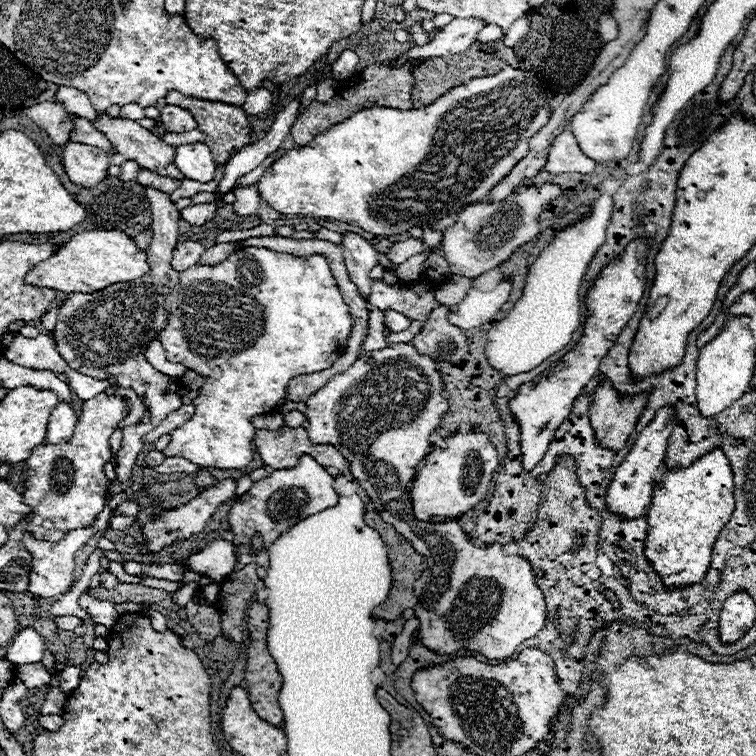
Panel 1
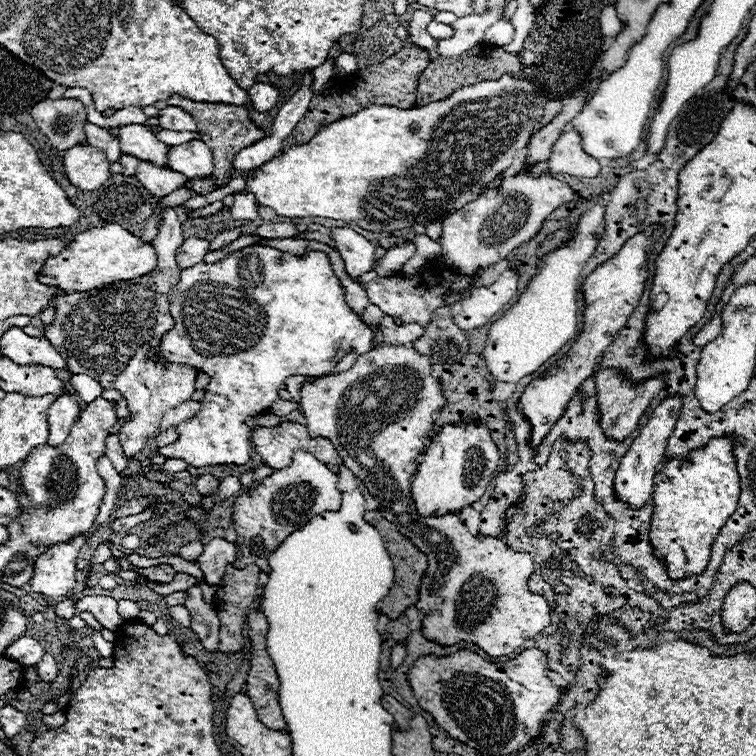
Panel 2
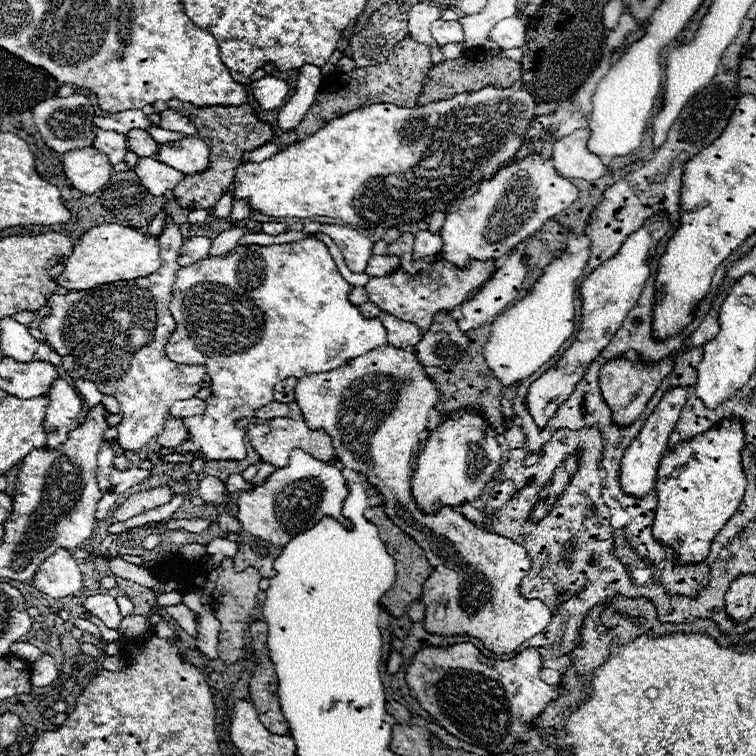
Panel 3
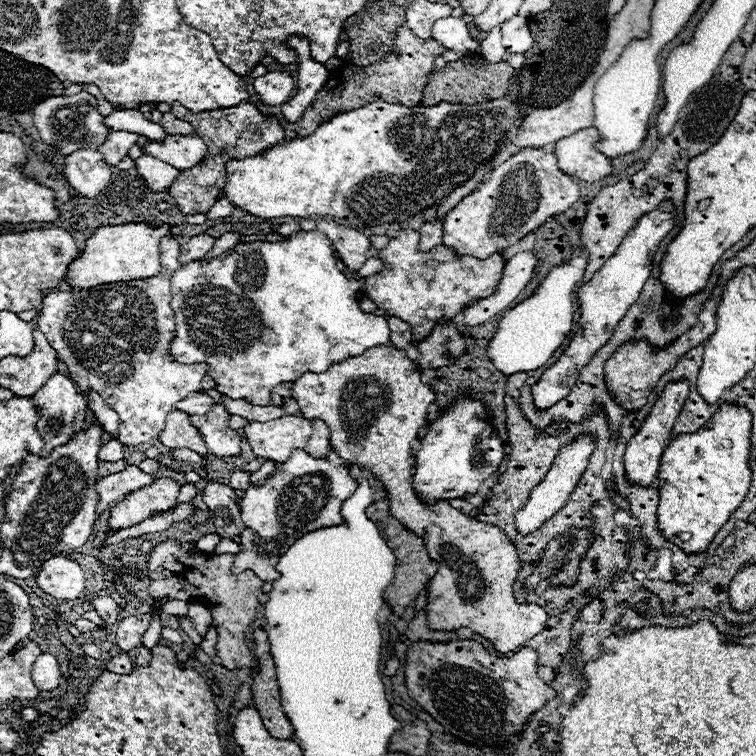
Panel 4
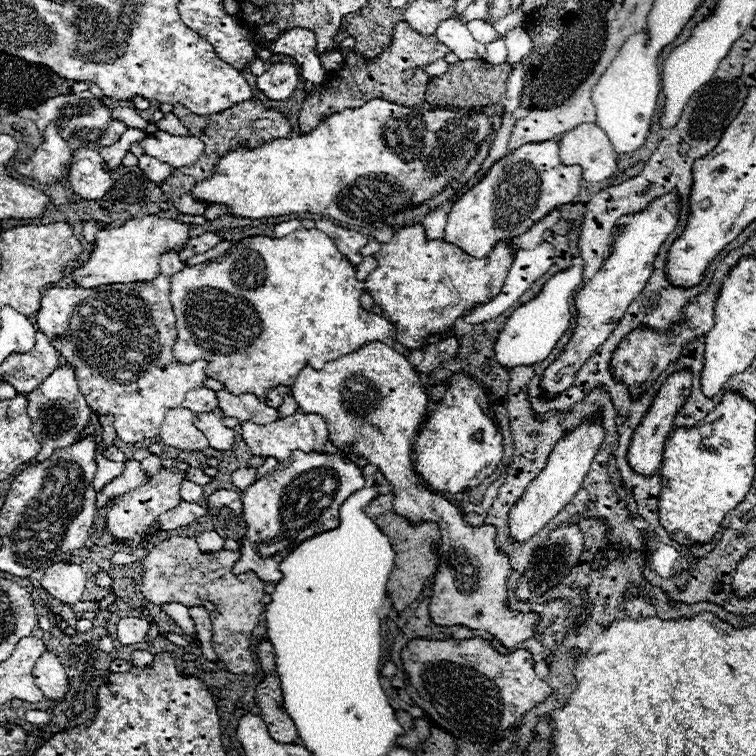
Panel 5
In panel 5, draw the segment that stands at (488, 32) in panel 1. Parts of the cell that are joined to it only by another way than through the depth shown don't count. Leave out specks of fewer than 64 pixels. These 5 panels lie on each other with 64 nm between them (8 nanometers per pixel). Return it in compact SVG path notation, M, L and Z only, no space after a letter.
M522 22L506 32L504 44L506 44L506 48L508 48L508 64L510 64L510 66L516 64L516 62L520 62L520 60L532 50L532 38L530 38L528 32L522 28Z

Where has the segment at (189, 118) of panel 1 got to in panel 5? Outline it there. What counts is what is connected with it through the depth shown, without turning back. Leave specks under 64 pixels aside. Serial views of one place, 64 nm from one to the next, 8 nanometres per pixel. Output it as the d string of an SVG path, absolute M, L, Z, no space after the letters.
M172 112L164 114L164 118L160 122L156 122L156 126L168 134L190 134L188 128L184 126L184 122L180 122Z

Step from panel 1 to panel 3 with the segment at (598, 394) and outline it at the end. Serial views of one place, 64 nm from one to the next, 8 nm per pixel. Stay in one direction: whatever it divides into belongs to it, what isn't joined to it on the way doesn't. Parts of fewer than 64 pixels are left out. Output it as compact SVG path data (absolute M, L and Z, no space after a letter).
M624 358L606 362L598 374L598 380L600 380L600 394L612 410L612 422L620 428L628 428L630 424L634 424L634 420L638 420L638 416L644 412L648 400L660 388L660 382L670 374L670 370L672 360L662 360L660 364L654 366L640 366L638 362L628 362Z

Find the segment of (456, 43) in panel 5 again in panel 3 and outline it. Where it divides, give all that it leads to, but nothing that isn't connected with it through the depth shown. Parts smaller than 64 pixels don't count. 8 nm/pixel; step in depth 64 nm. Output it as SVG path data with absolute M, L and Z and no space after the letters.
M436 20L432 24L432 36L436 38L438 44L446 44L446 42L460 42L462 40L462 30L458 22L444 22L444 20Z

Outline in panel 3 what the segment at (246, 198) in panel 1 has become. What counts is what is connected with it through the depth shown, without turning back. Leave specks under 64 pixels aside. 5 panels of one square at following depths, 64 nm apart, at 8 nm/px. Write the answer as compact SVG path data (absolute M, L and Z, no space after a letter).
M236 200L232 206L232 212L230 212L230 218L232 220L246 220L246 218L250 218L250 214L252 214L250 202L248 200Z

